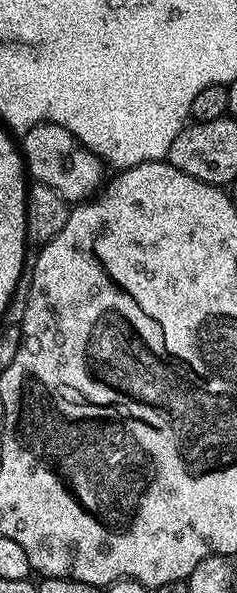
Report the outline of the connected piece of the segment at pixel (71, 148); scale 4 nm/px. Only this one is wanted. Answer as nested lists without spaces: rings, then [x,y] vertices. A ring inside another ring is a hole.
[[[36,124],[30,132],[24,133],[23,159],[28,175],[38,184],[51,186],[59,195],[70,202],[81,202],[92,197],[102,187],[102,161],[91,158],[90,153],[81,150],[75,137],[63,124]]]

